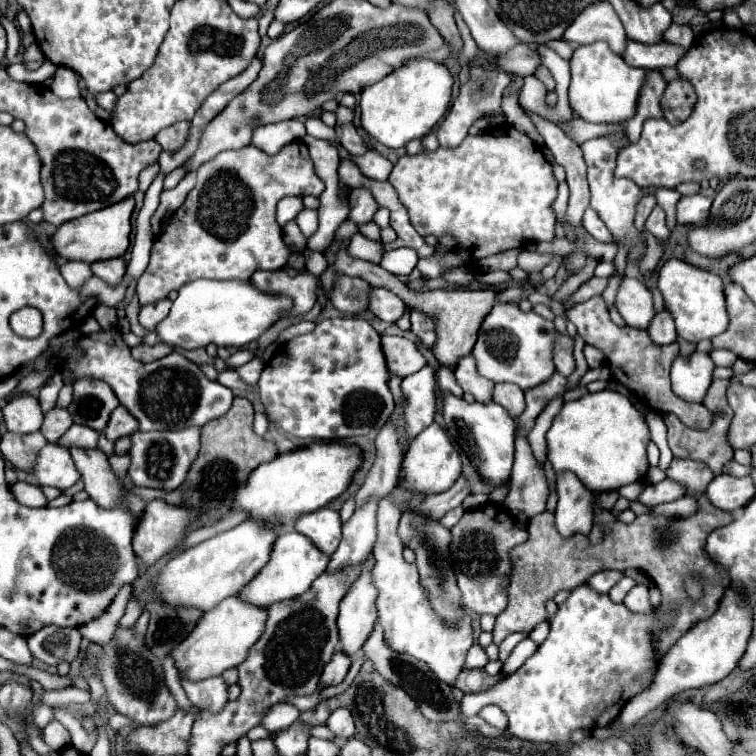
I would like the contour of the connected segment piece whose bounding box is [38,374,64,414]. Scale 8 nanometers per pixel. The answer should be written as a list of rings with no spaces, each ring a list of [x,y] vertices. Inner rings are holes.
[[[54,374],[54,376],[40,388],[40,398],[38,398],[38,400],[40,400],[40,406],[42,406],[42,412],[44,412],[44,414],[54,408],[56,396],[58,396],[58,392],[60,392],[62,386],[64,386],[64,384],[62,384],[62,376],[60,376],[60,374]]]

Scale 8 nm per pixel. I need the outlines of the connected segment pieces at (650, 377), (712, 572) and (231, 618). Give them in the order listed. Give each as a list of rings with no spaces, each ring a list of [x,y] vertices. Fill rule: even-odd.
[[[594,296],[588,302],[574,306],[568,312],[568,320],[578,328],[578,334],[584,338],[586,344],[596,346],[598,350],[602,350],[606,354],[612,376],[620,384],[624,384],[636,396],[644,394],[644,398],[640,398],[640,400],[650,410],[672,412],[690,428],[708,428],[708,424],[712,422],[712,414],[708,412],[708,408],[704,404],[692,404],[692,402],[682,400],[670,388],[670,366],[672,366],[674,358],[678,356],[678,344],[676,342],[670,346],[654,346],[652,340],[648,338],[646,330],[616,326],[610,320],[610,314],[606,310],[602,296]]]
[[[700,496],[698,498],[698,504],[700,504],[700,512],[690,516],[690,518],[668,518],[668,516],[652,516],[652,514],[642,514],[638,516],[632,524],[616,524],[616,520],[612,518],[612,514],[608,510],[598,510],[594,508],[596,512],[596,522],[602,524],[602,530],[604,530],[604,540],[596,546],[592,546],[588,542],[588,536],[570,536],[570,538],[562,538],[558,532],[556,532],[556,526],[554,526],[554,514],[550,512],[542,512],[538,514],[536,518],[532,518],[532,522],[528,524],[528,534],[530,538],[516,546],[510,554],[510,564],[512,564],[512,572],[510,572],[510,584],[508,584],[508,606],[506,610],[496,616],[496,624],[494,624],[494,644],[500,644],[508,634],[512,632],[522,632],[522,634],[530,634],[536,624],[544,622],[546,620],[546,602],[552,600],[558,592],[562,590],[574,590],[578,588],[580,584],[586,584],[588,578],[596,572],[602,572],[602,570],[626,570],[626,568],[638,568],[642,570],[662,592],[662,604],[660,606],[670,606],[670,608],[678,608],[678,618],[676,622],[670,626],[670,630],[666,632],[658,632],[654,636],[654,642],[656,642],[656,650],[660,656],[664,656],[668,652],[668,648],[682,636],[686,634],[696,622],[700,620],[706,620],[716,608],[718,608],[718,600],[722,598],[726,586],[730,586],[730,576],[728,572],[716,564],[708,554],[706,554],[706,538],[710,532],[714,532],[716,528],[720,526],[726,526],[734,520],[734,516],[730,512],[724,512],[724,510],[718,510],[714,506],[710,506],[710,502],[706,500],[706,496]],[[690,576],[698,576],[700,582],[702,582],[702,596],[698,600],[692,600],[688,598],[686,590],[684,590],[684,582],[686,578]]]
[[[226,598],[216,608],[208,610],[196,630],[172,650],[176,668],[188,680],[202,680],[208,676],[220,676],[228,668],[236,668],[248,656],[248,650],[256,644],[260,634],[264,634],[264,622],[268,618],[266,608],[242,602],[240,598]]]

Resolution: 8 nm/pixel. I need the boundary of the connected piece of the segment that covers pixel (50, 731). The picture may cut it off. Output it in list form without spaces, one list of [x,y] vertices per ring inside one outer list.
[[[52,720],[52,722],[42,730],[42,738],[44,738],[44,742],[46,742],[52,750],[64,750],[64,748],[70,746],[70,734],[68,734],[68,730],[66,730],[60,722],[56,722],[56,720]]]

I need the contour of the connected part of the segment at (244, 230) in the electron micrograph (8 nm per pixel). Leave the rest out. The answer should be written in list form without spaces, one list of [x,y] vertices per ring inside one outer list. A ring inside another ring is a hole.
[[[290,142],[276,156],[268,156],[252,146],[242,150],[224,150],[198,168],[198,182],[190,190],[186,202],[168,220],[166,232],[156,238],[148,270],[138,280],[136,292],[140,306],[168,298],[170,292],[196,278],[228,280],[228,278],[250,278],[256,270],[278,270],[284,268],[290,250],[282,240],[282,228],[276,222],[276,204],[286,196],[320,196],[324,182],[316,176],[308,148],[302,142]]]

